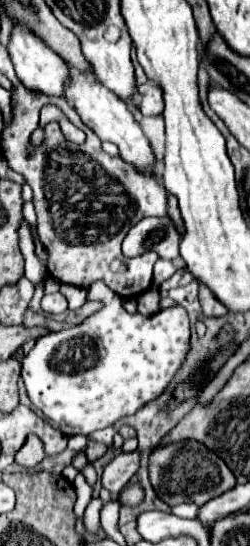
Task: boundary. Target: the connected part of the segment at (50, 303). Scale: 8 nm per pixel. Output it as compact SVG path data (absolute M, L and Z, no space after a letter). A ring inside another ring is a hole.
M61 292L43 296L43 300L41 300L41 310L43 310L45 314L61 314L61 312L67 310L67 300L61 296Z

